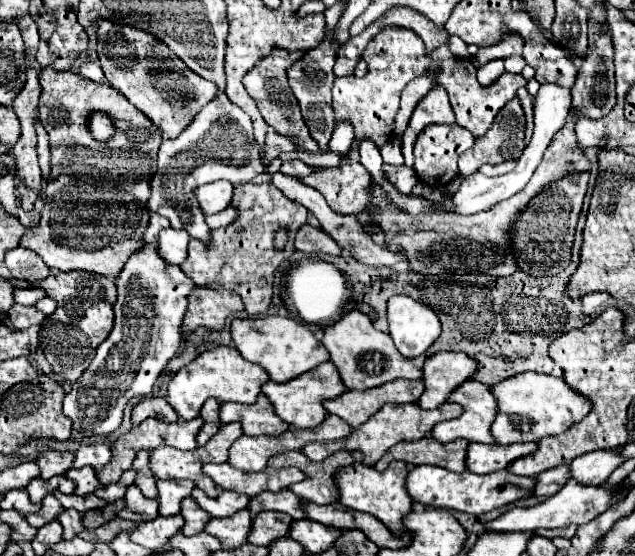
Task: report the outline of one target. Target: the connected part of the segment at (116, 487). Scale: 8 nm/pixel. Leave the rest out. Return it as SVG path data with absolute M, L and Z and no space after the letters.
M126 470L126 474L118 482L110 482L108 486L98 488L94 494L100 496L100 498L104 498L106 502L114 502L114 500L118 500L118 498L124 496L124 492L126 492L126 488L130 484L134 484L134 470Z

